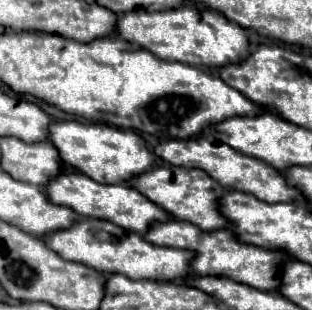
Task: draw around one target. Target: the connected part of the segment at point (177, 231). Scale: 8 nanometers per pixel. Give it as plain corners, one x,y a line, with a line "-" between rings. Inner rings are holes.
167,219
167,221
153,221
145,233
145,241
161,247
175,247
185,251
195,251
197,255
191,259
191,269
197,275
219,275
229,277
237,283
251,285
261,291
273,291
279,285
279,263
283,259
277,251
267,251
255,245
245,245
235,239
229,229
215,229
203,231
187,221

